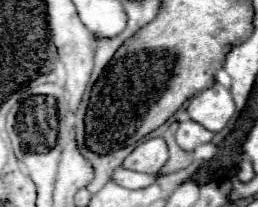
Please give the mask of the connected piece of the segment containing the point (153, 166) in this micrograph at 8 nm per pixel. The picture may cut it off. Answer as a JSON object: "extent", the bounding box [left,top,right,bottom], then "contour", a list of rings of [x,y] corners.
{"extent":[124,137,168,173],"contour":[[[162,137],[146,139],[138,143],[136,149],[124,159],[124,167],[142,173],[160,173],[162,165],[168,159],[168,145]]]}

